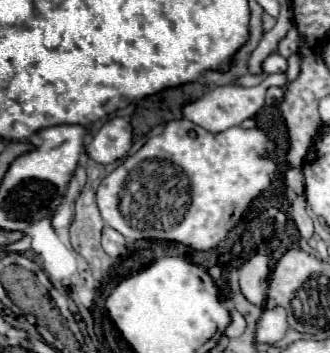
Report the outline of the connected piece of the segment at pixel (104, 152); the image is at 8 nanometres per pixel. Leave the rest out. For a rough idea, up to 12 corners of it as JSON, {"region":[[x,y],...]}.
{"region":[[111,118],[87,146],[107,166],[127,156],[131,124]]}

